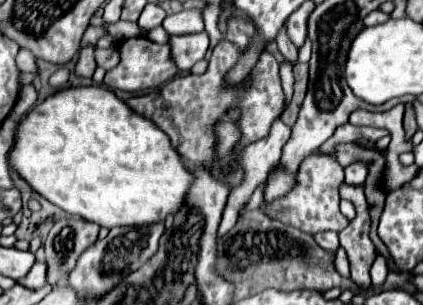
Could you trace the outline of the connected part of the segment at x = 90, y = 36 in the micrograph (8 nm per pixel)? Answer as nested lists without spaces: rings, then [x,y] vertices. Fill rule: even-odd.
[[[88,27],[84,37],[82,37],[82,41],[80,41],[80,49],[84,49],[84,47],[96,47],[98,39],[104,37],[104,35],[106,35],[104,27]]]

